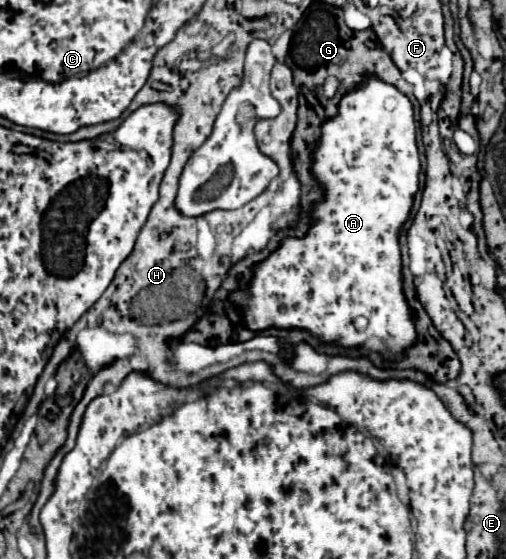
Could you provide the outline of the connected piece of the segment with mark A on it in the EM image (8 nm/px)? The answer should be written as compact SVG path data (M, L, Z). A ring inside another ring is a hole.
M369 76L365 86L349 92L341 98L339 102L339 112L335 116L335 120L327 120L323 124L323 136L321 136L321 144L319 148L315 148L315 168L311 168L315 172L315 178L319 180L319 184L323 184L325 188L325 200L315 208L313 216L315 222L309 228L305 238L287 238L283 240L283 246L279 250L275 250L267 260L263 260L261 264L253 266L253 282L249 290L237 290L231 294L231 300L235 304L239 304L243 308L243 316L245 316L245 324L251 330L265 330L271 326L279 326L279 328L305 328L309 332L313 332L317 338L321 338L323 342L339 342L341 346L363 346L371 336L377 336L383 346L385 352L391 358L401 358L401 352L411 346L415 342L415 326L411 320L411 310L407 306L407 300L403 296L403 286L401 286L401 252L397 248L399 244L399 230L403 226L403 222L409 216L411 204L413 204L413 196L419 188L419 170L421 170L421 162L419 162L419 150L417 150L417 142L415 142L415 120L413 120L413 106L409 102L407 96L403 96L395 86L381 82L375 76Z

